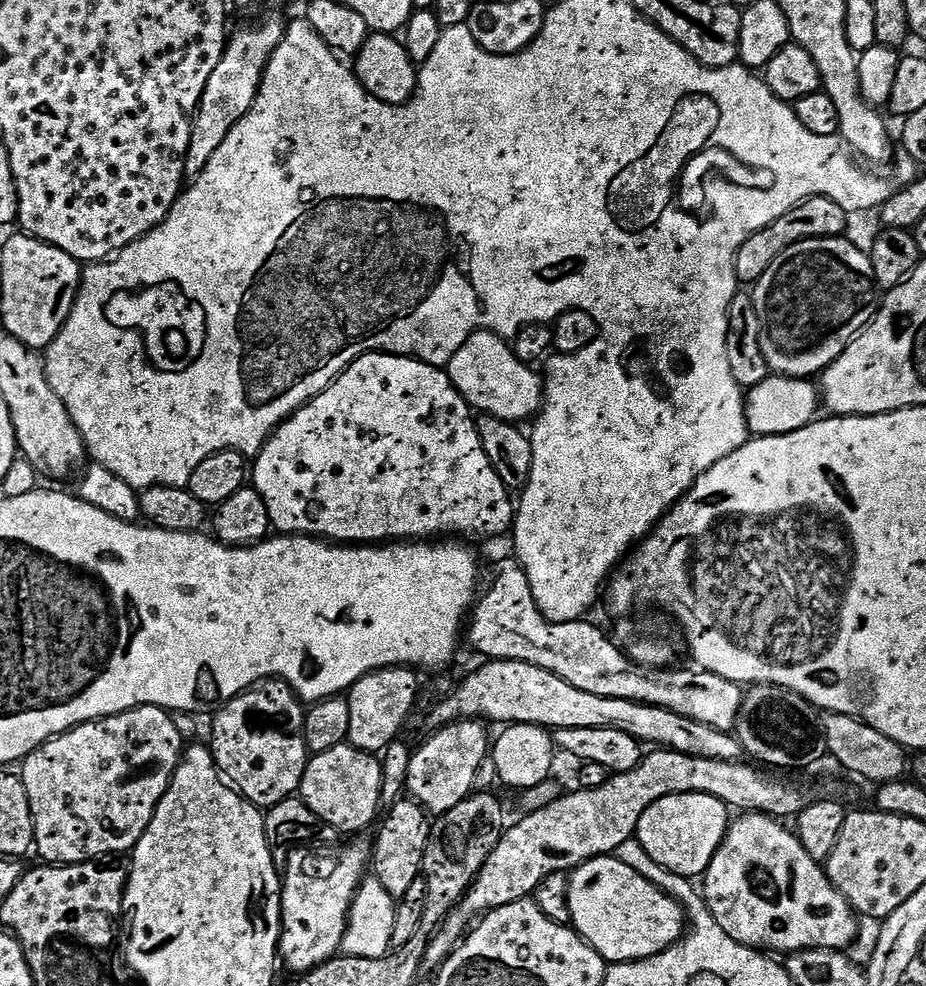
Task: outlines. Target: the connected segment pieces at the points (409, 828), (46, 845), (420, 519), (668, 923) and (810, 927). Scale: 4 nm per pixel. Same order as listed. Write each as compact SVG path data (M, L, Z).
M411 798L397 800L387 809L387 812L378 824L380 833L376 836L376 848L374 844L370 852L370 864L374 869L374 878L382 882L382 890L386 890L386 894L390 894L399 902L403 900L406 890L410 890L410 885L421 879L432 824L429 813Z
M142 706L135 708L129 712L123 712L117 716L108 716L104 720L95 720L89 724L79 724L77 728L71 728L68 732L56 736L52 740L42 745L38 750L34 750L28 757L22 761L22 779L26 786L26 798L30 798L30 810L32 811L32 821L34 822L34 834L36 842L35 851L40 851L40 856L45 865L63 866L66 864L91 864L93 862L103 861L105 858L116 858L119 852L124 854L131 853L132 849L142 838L142 834L146 834L146 826L150 826L150 822L154 818L154 810L158 806L158 802L162 802L162 798L166 794L166 790L172 784L172 776L176 772L176 768L180 765L180 759L184 755L186 741L178 734L178 728L171 721L169 713L162 708L154 706Z
M367 352L364 356L357 358L327 390L315 396L309 404L302 405L301 408L293 412L292 415L273 432L272 437L262 446L260 453L254 457L254 463L250 468L250 484L251 487L256 488L258 494L262 496L262 502L266 504L266 510L270 516L272 528L275 529L277 533L291 534L293 536L311 536L325 542L335 542L341 546L380 546L385 542L432 542L437 538L463 538L465 541L492 540L495 536L502 535L504 531L507 533L509 529L513 527L514 500L508 497L511 496L510 490L502 482L502 478L498 478L498 474L494 474L494 466L490 466L490 458L486 458L486 450L482 450L482 438L476 429L473 409L461 398L460 391L454 387L452 379L448 376L444 368L435 368L432 364L414 359L413 356L392 356L388 352Z
M616 855L587 860L568 882L571 927L609 965L648 960L677 944L686 932L686 912L638 870L630 870Z
M740 814L729 823L728 832L724 836L722 846L714 854L708 871L702 877L702 895L704 901L708 904L708 909L712 912L712 917L716 919L718 926L722 926L722 930L726 930L726 934L730 934L730 938L734 938L734 942L742 942L748 948L763 950L768 954L776 952L784 952L783 954L805 952L807 948L847 949L847 944L856 936L857 913L852 911L851 906L848 905L848 900L842 898L840 891L828 881L828 873L822 867L821 861L810 858L810 854L806 854L806 850L796 836L795 831L788 829L787 832L780 824L783 823L779 819L759 814Z

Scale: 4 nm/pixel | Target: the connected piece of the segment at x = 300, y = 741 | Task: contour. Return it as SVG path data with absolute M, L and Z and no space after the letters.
M262 680L235 696L229 704L223 705L215 713L214 740L210 747L216 766L231 787L261 810L273 808L283 800L291 800L299 793L300 783L310 759L304 741L305 711L300 697L284 680Z

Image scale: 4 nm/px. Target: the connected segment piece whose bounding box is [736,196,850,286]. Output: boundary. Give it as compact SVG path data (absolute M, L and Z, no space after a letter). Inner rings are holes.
M815 196L802 201L794 210L790 210L782 218L778 218L778 222L758 230L750 238L746 238L746 242L742 242L736 256L736 276L739 283L744 286L756 285L762 278L762 274L766 274L766 270L770 270L770 262L774 262L774 258L778 258L778 254L782 254L782 250L786 250L798 242L820 240L824 236L843 237L847 233L844 231L848 228L848 220L850 220L850 214L846 210L842 210L842 206L838 206L838 202L834 202L830 198Z

